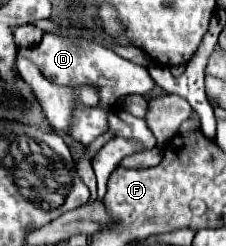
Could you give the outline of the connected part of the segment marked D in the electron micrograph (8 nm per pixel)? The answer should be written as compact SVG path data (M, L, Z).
M44 34L42 42L34 48L22 48L20 50L26 58L30 58L48 80L54 80L56 84L94 84L102 92L102 100L106 104L116 104L122 96L140 94L148 96L154 92L156 84L148 70L144 66L132 64L112 50L106 50L94 42L78 40L78 38L66 38L56 34Z

